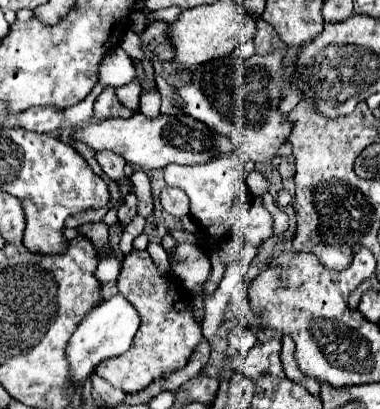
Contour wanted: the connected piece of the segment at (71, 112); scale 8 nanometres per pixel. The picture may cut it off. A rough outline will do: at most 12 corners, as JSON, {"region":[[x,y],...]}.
{"region":[[97,82],[80,104],[66,108],[64,124],[76,126],[94,116],[92,104],[102,86]]}

